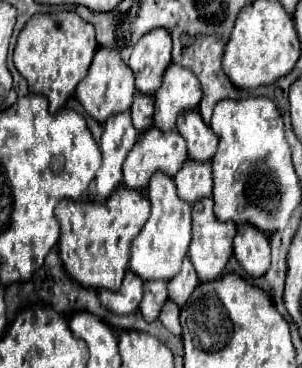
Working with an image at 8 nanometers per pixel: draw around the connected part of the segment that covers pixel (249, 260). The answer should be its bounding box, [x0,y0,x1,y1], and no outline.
[233,224,271,278]

